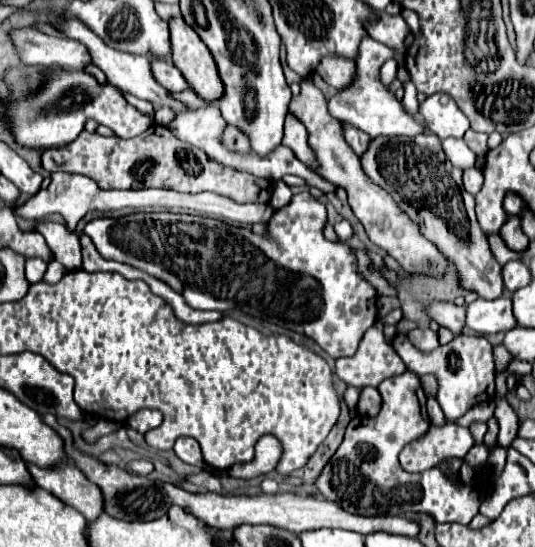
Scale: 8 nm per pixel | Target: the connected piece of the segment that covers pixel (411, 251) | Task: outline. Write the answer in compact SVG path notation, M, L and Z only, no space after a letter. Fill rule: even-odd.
M304 80L300 84L302 92L300 96L292 98L292 112L302 120L302 124L308 130L308 144L312 152L318 156L318 168L314 168L316 174L332 182L334 186L342 186L348 192L348 204L356 218L364 224L368 238L386 250L404 270L408 272L426 272L426 274L440 274L448 268L448 260L436 250L436 246L426 240L420 232L418 226L394 204L394 200L378 188L360 168L360 160L354 154L354 150L346 144L344 132L342 132L342 122L332 118L326 108L326 100L322 92L310 82Z

